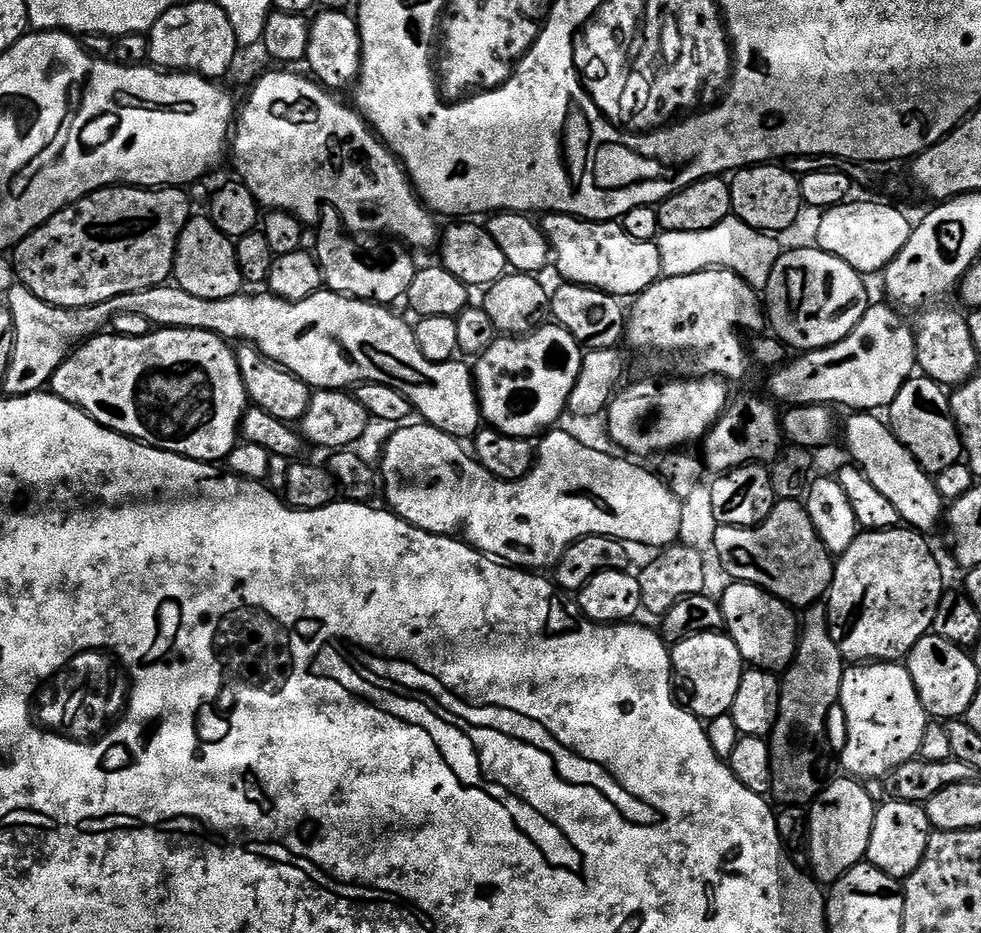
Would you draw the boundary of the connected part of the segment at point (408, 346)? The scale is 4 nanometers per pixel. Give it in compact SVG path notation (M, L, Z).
M19 282L13 283L9 290L6 303L12 310L12 326L16 337L12 343L12 357L6 370L6 378L2 381L3 395L29 396L32 392L41 391L51 381L52 375L67 360L70 353L85 340L101 335L120 315L141 315L152 326L162 328L189 328L190 330L206 330L215 332L229 342L247 342L255 344L262 355L273 364L281 364L306 382L313 390L348 390L358 384L378 382L382 386L394 386L410 401L413 409L420 412L419 419L426 424L433 424L438 430L455 436L464 442L475 437L482 427L480 403L476 397L476 381L471 367L459 364L453 358L447 364L430 362L430 358L422 358L422 350L418 350L416 334L411 323L407 324L400 316L392 313L391 307L383 304L372 304L369 300L355 300L352 296L339 296L337 292L321 290L305 300L283 300L271 294L264 296L247 296L241 294L230 298L194 298L194 294L186 294L186 290L177 288L171 283L160 284L157 288L138 290L130 294L122 294L118 298L110 298L101 304L89 308L56 308L40 300Z

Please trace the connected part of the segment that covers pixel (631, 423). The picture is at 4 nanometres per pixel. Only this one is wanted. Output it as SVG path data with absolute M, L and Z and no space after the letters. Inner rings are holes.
M719 376L683 379L672 380L669 384L632 384L629 388L621 387L613 395L612 403L606 409L606 417L613 442L625 448L620 450L633 452L628 453L633 457L652 456L655 452L663 454L688 446L684 444L707 436L730 403L729 381Z

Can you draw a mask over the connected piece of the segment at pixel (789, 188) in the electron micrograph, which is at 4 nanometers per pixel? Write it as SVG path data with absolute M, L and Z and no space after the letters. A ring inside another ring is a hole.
M776 162L755 164L752 168L742 168L731 177L732 215L738 217L746 226L769 234L781 234L796 224L800 208L805 207L800 189L800 176L792 173Z

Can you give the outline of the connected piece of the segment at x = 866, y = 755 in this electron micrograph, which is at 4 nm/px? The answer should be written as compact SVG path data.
M856 662L845 667L840 698L839 711L844 711L844 720L848 723L848 741L840 752L840 764L847 775L861 781L889 776L898 766L917 759L922 746L922 734L930 722L928 711L918 698L918 690L910 678L907 667L900 662Z

